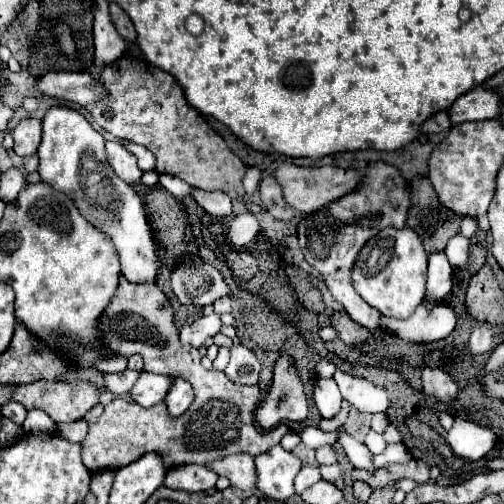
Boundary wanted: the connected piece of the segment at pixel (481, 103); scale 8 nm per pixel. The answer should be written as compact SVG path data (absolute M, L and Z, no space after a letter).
M476 87L454 101L454 105L448 109L448 117L452 125L464 123L464 121L494 119L498 117L498 103L500 99L496 97L496 93L484 87Z

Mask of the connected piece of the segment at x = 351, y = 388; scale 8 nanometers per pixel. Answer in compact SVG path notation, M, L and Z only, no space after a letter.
M342 371L334 373L334 381L340 387L344 399L348 399L362 413L384 413L388 409L388 395L384 389L364 381L360 377L350 377Z

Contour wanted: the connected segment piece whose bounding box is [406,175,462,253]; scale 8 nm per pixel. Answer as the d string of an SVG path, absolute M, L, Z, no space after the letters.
M416 175L410 181L410 187L412 203L406 225L420 235L426 253L446 249L448 239L460 231L462 217L458 213L452 213L438 201L428 177Z

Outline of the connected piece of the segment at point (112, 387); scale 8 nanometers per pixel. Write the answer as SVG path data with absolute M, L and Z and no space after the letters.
M126 369L122 373L110 373L110 375L106 375L106 387L108 387L108 391L112 391L116 395L124 395L134 387L140 373L142 371L132 371L132 369Z

